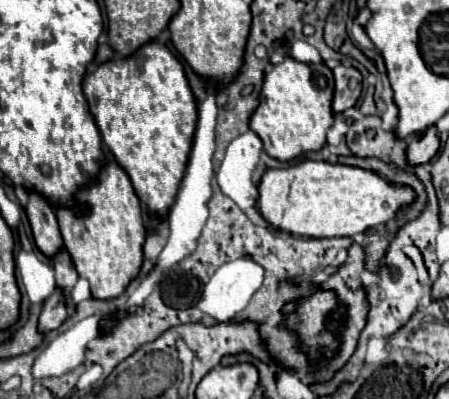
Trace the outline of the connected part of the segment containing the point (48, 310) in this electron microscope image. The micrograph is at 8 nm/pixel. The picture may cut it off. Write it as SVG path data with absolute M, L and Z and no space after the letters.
M59 289L53 291L53 295L43 303L43 309L41 309L41 315L39 315L39 331L41 333L47 333L47 331L53 331L57 329L65 319L67 319L67 307L65 307L65 301L63 301L63 295Z

